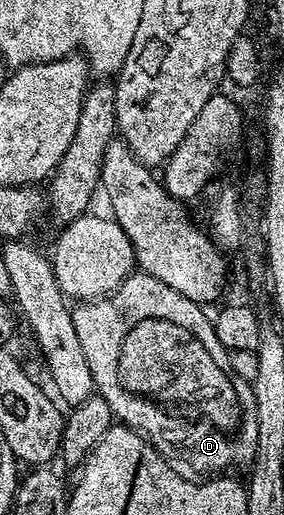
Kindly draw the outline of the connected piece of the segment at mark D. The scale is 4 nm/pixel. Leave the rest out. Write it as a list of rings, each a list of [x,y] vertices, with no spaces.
[[[106,297],[99,298],[97,302],[82,301],[73,308],[73,319],[75,323],[76,336],[80,339],[80,345],[83,346],[84,357],[91,369],[91,375],[94,378],[94,386],[97,394],[102,396],[104,401],[112,409],[115,420],[119,424],[125,425],[143,436],[146,442],[151,443],[162,455],[171,460],[179,459],[186,467],[191,467],[194,471],[206,471],[202,473],[226,473],[229,467],[245,467],[250,469],[254,466],[254,459],[257,457],[258,447],[258,423],[257,423],[257,405],[253,390],[239,385],[228,374],[227,368],[222,367],[214,360],[213,350],[210,347],[200,345],[188,329],[176,325],[167,319],[144,319],[139,318],[140,331],[154,329],[158,333],[158,345],[156,347],[156,359],[144,359],[144,363],[156,363],[160,365],[160,359],[176,357],[176,363],[180,363],[180,373],[178,369],[172,369],[174,373],[168,373],[172,379],[182,377],[184,371],[200,371],[200,375],[210,375],[210,389],[216,393],[212,401],[216,401],[210,407],[198,407],[202,423],[206,425],[186,425],[184,419],[180,419],[174,413],[174,425],[170,419],[170,413],[164,413],[162,409],[154,407],[140,407],[134,399],[122,395],[118,383],[116,383],[116,373],[120,373],[120,341],[124,334],[123,324],[110,323],[107,327],[102,327],[105,321],[105,311],[109,309],[111,300]]]

